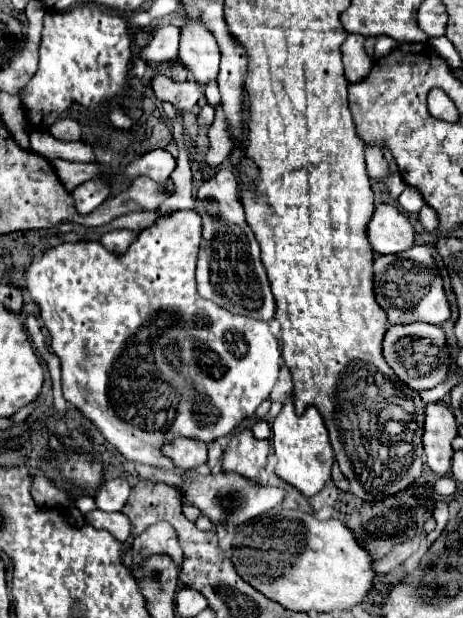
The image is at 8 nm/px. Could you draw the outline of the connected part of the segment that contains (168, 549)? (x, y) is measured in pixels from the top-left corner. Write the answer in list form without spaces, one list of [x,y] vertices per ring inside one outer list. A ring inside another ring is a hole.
[[[156,523],[148,527],[132,543],[132,563],[140,565],[146,557],[168,555],[176,565],[182,565],[184,553],[178,543],[178,535],[170,523]]]

